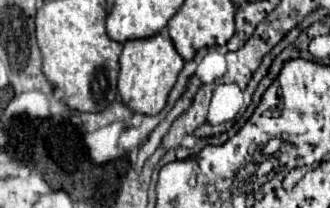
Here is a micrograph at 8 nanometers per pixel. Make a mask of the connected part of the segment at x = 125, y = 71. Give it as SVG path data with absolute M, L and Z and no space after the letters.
M158 32L156 36L148 38L136 38L136 40L126 40L124 50L120 54L120 76L118 76L118 94L122 102L140 114L158 114L166 98L184 66L182 56L176 52L174 42L170 36Z

